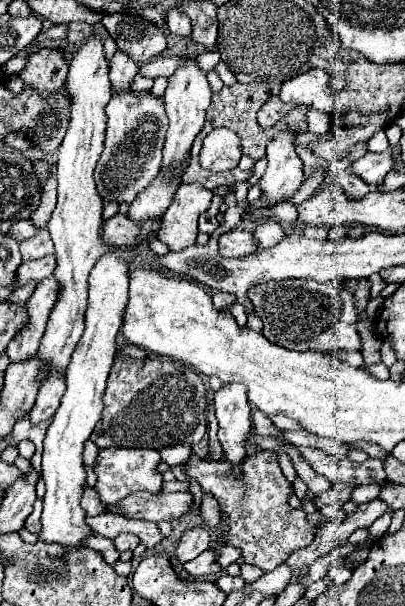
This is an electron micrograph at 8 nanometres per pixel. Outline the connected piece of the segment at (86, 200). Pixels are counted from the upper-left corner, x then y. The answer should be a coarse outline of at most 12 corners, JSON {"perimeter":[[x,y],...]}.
{"perimeter":[[92,36],[74,52],[70,124],[48,222],[58,300],[38,382],[66,372],[84,332],[102,240],[94,166],[104,148],[108,64]]}

